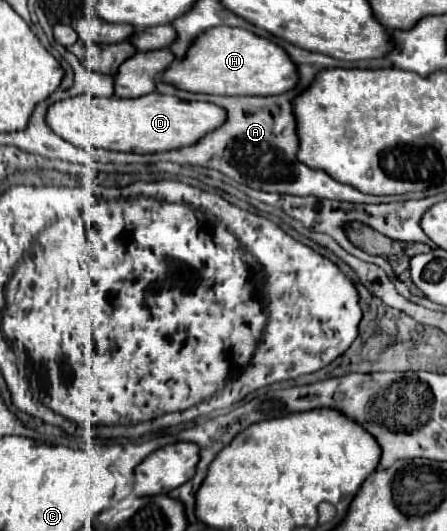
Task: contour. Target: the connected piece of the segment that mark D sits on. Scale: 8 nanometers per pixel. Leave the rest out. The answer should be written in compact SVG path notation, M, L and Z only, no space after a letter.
M148 93L134 99L118 97L94 97L94 95L76 95L70 99L56 101L46 111L46 125L66 139L68 143L90 149L108 149L108 151L132 151L132 153L156 153L166 149L180 149L182 145L194 145L202 133L222 125L226 111L212 103L200 101L182 101L172 95Z

